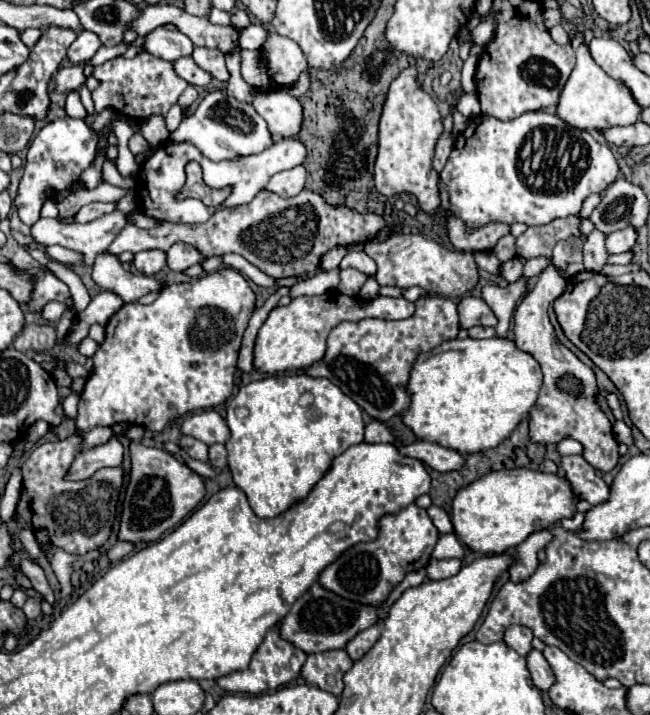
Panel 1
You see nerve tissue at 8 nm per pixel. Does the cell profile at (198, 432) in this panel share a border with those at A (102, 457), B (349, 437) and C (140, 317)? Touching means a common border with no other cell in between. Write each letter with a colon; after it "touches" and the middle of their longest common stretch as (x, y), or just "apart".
A: apart
B: touches (227, 427)
C: touches (200, 410)

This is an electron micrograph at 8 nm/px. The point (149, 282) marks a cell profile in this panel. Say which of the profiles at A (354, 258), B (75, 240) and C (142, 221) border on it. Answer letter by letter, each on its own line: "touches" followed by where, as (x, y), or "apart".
A: apart
B: touches (97, 255)
C: apart

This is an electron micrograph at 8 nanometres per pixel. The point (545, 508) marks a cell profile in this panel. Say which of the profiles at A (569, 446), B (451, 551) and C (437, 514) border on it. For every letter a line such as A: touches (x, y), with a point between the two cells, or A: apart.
A: apart
B: touches (459, 540)
C: touches (451, 522)

